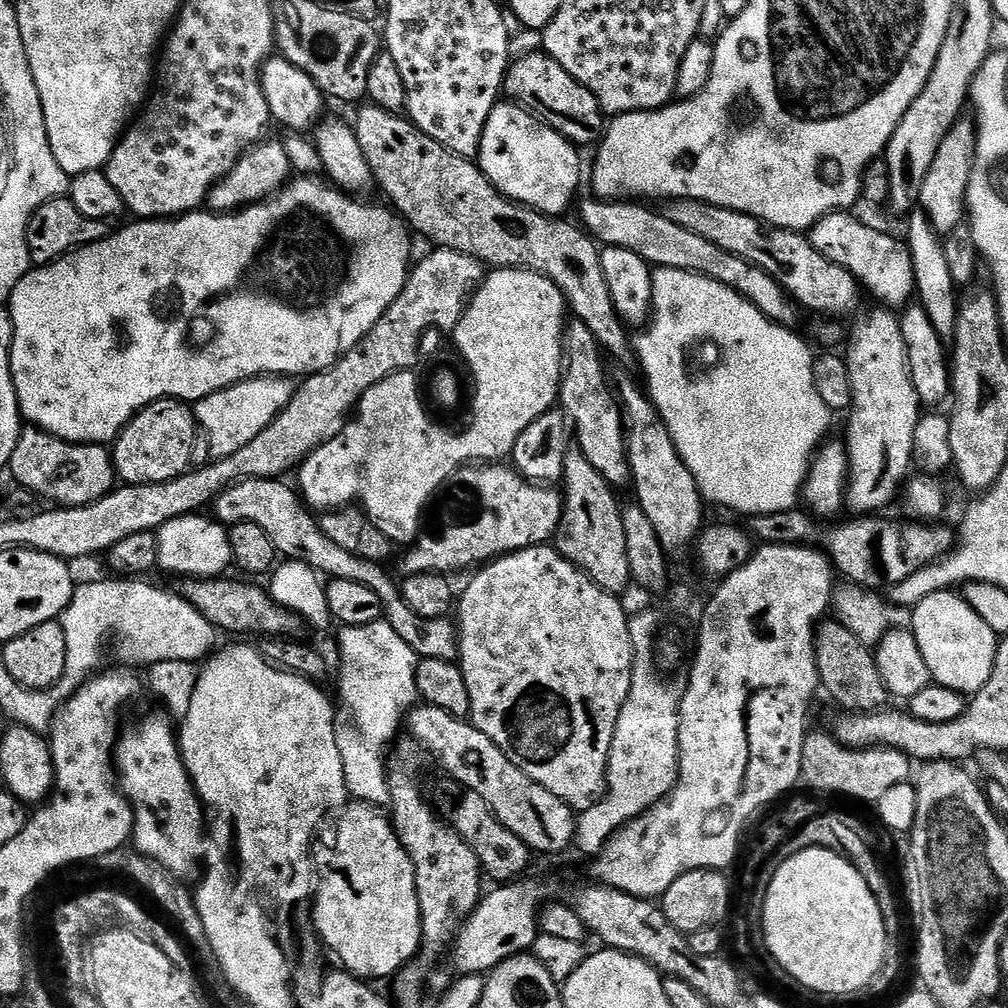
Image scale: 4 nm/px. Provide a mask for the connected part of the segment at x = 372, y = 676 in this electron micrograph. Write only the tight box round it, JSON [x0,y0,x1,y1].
[336,619,417,809]

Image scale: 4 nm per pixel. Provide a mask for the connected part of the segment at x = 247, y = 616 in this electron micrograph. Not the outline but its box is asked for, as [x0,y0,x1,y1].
[178,578,301,638]

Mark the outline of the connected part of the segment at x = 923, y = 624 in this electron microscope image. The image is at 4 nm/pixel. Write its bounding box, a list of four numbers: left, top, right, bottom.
[910,590,997,698]

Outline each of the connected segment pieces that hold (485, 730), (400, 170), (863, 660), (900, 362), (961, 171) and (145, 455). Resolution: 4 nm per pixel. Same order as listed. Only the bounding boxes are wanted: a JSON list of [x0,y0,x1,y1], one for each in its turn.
[[458,544,632,814],[354,102,637,372],[816,618,889,713],[846,306,922,514],[918,118,976,234],[111,400,198,484]]

